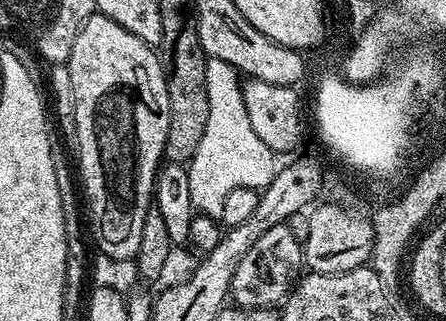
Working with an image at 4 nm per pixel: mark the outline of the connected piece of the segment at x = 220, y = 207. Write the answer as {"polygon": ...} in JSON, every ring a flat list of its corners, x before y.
{"polygon":[[207,59,207,92,208,92,208,130,200,142,199,148,188,163,191,182,191,202,195,209,203,216,221,217,224,210,224,198,232,194,237,188,252,188,263,190,273,182,276,173,275,153,271,152,260,138,256,138,256,130,252,130,252,122,248,120,244,84,240,79,237,68,223,60]]}

